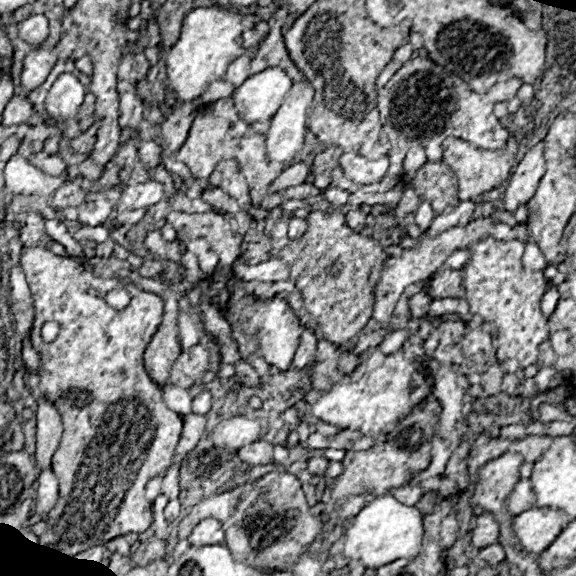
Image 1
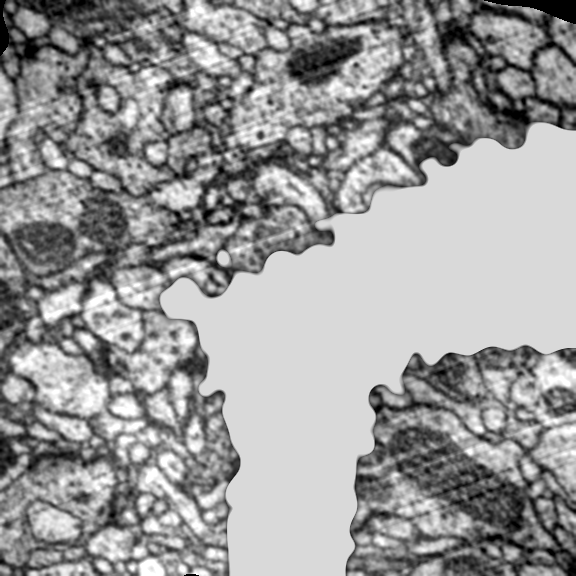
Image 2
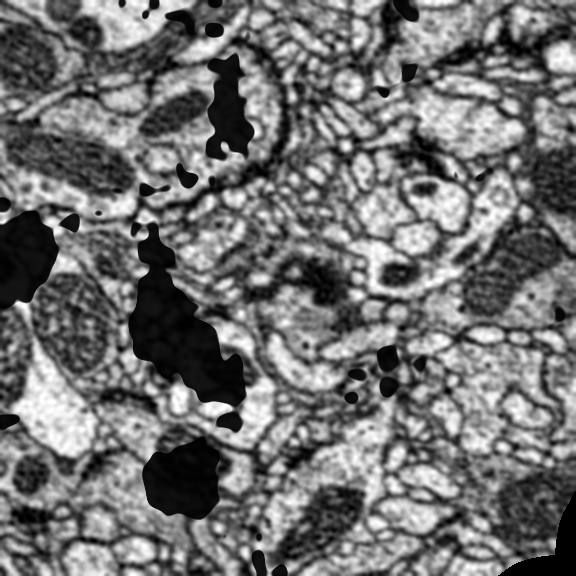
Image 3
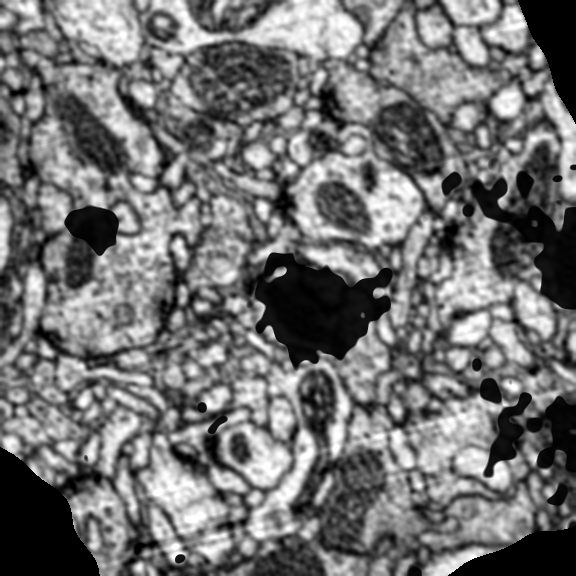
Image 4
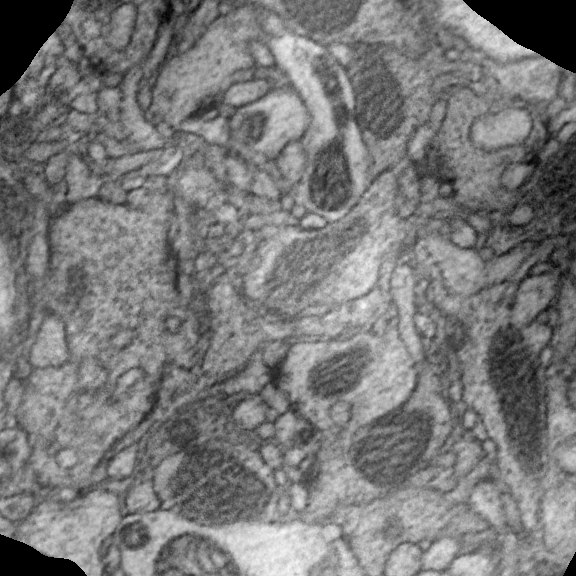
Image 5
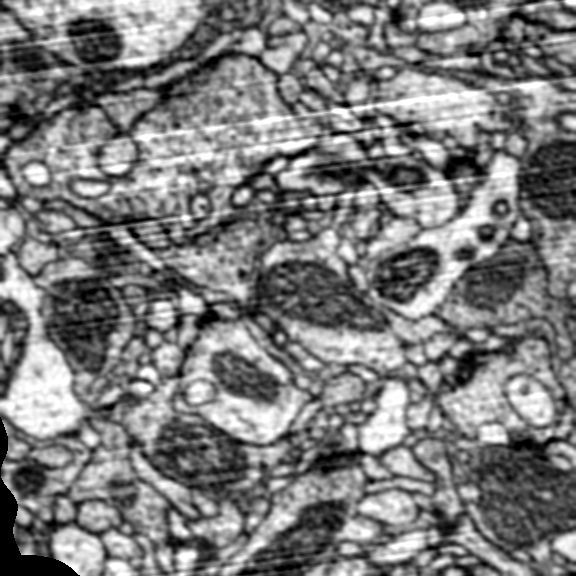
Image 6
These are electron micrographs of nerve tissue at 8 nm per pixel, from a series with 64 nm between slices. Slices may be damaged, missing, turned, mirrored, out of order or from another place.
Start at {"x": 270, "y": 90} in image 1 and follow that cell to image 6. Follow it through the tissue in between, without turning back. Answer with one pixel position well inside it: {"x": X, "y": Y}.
{"x": 409, "y": 188}

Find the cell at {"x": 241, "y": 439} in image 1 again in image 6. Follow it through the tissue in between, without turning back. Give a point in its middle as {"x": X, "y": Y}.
{"x": 162, "y": 315}

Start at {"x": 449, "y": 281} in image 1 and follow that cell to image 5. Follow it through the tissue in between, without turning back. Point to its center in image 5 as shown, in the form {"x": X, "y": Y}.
{"x": 428, "y": 326}

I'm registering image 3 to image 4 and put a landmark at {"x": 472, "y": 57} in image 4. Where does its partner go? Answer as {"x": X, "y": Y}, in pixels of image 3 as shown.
{"x": 141, "y": 545}

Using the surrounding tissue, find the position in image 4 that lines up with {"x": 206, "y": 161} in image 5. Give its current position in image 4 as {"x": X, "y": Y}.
{"x": 191, "y": 405}

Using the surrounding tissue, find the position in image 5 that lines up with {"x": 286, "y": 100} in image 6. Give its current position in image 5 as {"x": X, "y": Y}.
{"x": 121, "y": 202}

